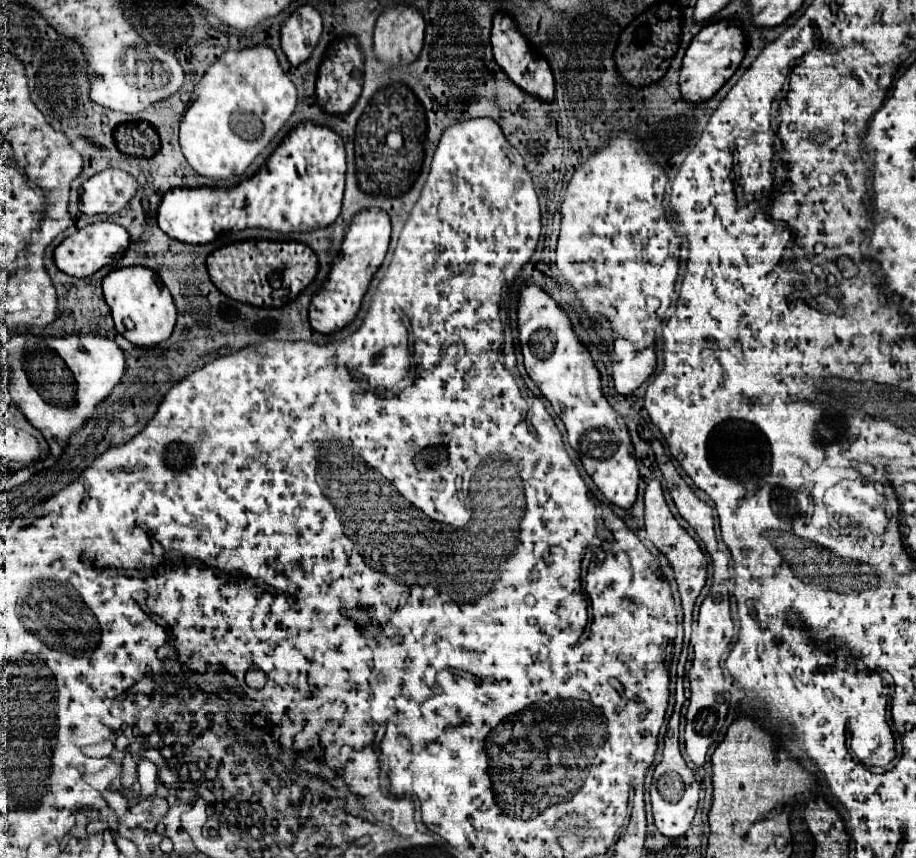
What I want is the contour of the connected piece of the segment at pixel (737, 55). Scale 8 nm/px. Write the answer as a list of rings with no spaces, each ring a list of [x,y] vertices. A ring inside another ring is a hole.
[[[723,19],[717,23],[705,25],[695,39],[691,41],[683,67],[681,67],[681,95],[689,103],[699,103],[711,99],[729,79],[731,75],[739,69],[743,57],[745,57],[745,33],[739,29],[739,23],[733,19]]]

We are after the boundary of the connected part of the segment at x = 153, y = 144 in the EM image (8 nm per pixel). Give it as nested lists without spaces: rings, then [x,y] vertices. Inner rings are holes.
[[[129,121],[113,131],[115,145],[121,153],[133,157],[153,157],[159,149],[159,135],[151,123]]]

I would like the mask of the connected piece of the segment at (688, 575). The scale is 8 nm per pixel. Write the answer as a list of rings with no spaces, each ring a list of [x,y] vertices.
[[[649,481],[647,489],[645,489],[645,529],[647,529],[647,537],[649,541],[669,559],[669,563],[673,565],[675,571],[675,581],[679,585],[679,595],[681,595],[681,605],[683,605],[683,613],[685,613],[685,639],[689,639],[691,633],[691,613],[693,613],[693,605],[695,599],[699,597],[705,579],[707,579],[707,559],[701,551],[701,547],[697,545],[697,541],[677,523],[677,519],[673,517],[673,513],[669,511],[665,497],[663,497],[663,489],[659,481]]]

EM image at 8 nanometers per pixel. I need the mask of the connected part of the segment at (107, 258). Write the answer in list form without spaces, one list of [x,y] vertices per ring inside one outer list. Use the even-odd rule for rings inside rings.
[[[99,221],[99,223],[91,223],[83,229],[79,229],[71,237],[63,239],[63,243],[53,253],[53,261],[55,261],[57,269],[61,269],[67,275],[89,277],[95,271],[99,271],[103,265],[121,259],[121,255],[125,253],[127,247],[129,247],[129,235],[121,225],[111,223],[111,221]]]

